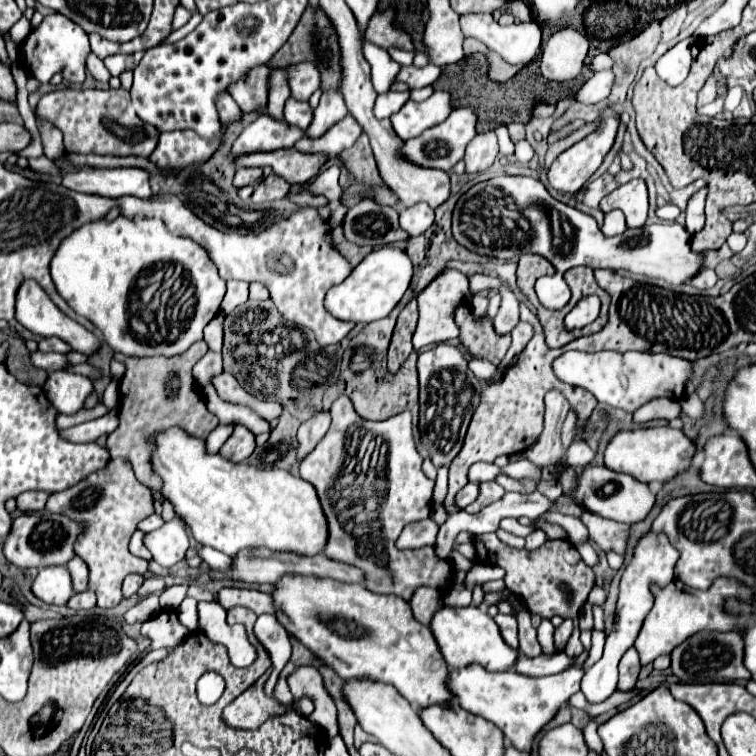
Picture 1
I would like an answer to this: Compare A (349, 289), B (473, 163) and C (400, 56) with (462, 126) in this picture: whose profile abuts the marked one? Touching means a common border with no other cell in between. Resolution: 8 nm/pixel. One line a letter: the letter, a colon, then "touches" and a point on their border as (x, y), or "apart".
A: apart
B: touches (467, 146)
C: apart

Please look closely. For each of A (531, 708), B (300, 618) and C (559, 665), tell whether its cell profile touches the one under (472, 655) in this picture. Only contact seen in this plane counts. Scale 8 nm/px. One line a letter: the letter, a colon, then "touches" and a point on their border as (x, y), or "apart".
A: touches (480, 666)
B: touches (439, 646)
C: touches (517, 662)

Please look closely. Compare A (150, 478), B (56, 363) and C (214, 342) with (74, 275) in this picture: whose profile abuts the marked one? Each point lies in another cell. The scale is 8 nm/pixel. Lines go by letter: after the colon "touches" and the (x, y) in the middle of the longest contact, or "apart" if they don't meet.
A: touches (157, 355)
B: apart
C: touches (207, 324)

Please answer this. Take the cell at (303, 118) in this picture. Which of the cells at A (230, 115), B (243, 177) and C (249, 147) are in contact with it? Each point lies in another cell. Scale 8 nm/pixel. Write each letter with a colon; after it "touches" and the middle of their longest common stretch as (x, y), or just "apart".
A: apart
B: apart
C: touches (295, 126)

